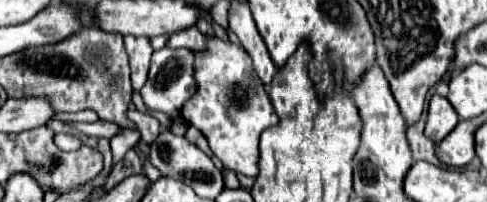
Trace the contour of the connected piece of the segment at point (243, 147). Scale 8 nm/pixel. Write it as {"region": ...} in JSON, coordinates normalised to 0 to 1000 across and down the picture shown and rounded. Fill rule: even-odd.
{"region":[[[446,178],[441,188],[425,188],[425,257],[409,267],[400,257],[405,297],[400,297],[400,396],[405,396],[405,455],[396,465],[396,485],[388,485],[372,545],[372,574],[400,624],[405,644],[413,644],[437,743],[437,762],[458,802],[458,822],[466,842],[478,842],[487,861],[503,861],[503,871],[528,871],[528,792],[532,792],[532,673],[544,634],[556,634],[573,604],[556,495],[544,455],[544,426],[528,396],[524,356],[520,356],[520,317],[511,267],[495,238],[483,228],[478,208],[458,208]]]}

